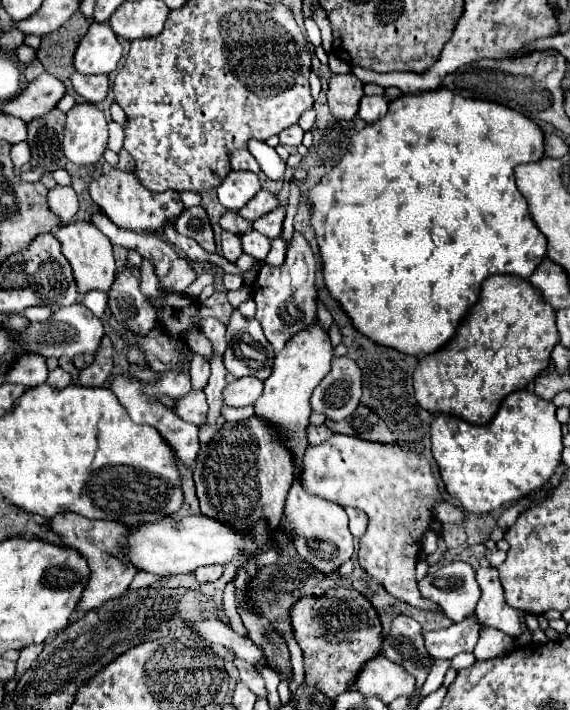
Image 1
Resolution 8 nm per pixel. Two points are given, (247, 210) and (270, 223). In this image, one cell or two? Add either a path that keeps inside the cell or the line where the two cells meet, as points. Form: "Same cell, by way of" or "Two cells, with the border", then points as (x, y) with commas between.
Two cells, with the border (253, 223), (255, 220), (258, 220), (261, 216), (268, 214), (269, 212), (271, 212), (271, 210), (275, 210), (275, 208), (278, 208), (282, 203)

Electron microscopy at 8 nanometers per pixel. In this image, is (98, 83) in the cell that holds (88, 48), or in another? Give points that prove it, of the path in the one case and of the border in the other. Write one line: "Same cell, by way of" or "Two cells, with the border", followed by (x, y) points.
Two cells, with the border (76, 71), (86, 75), (106, 74), (108, 76), (111, 76)

